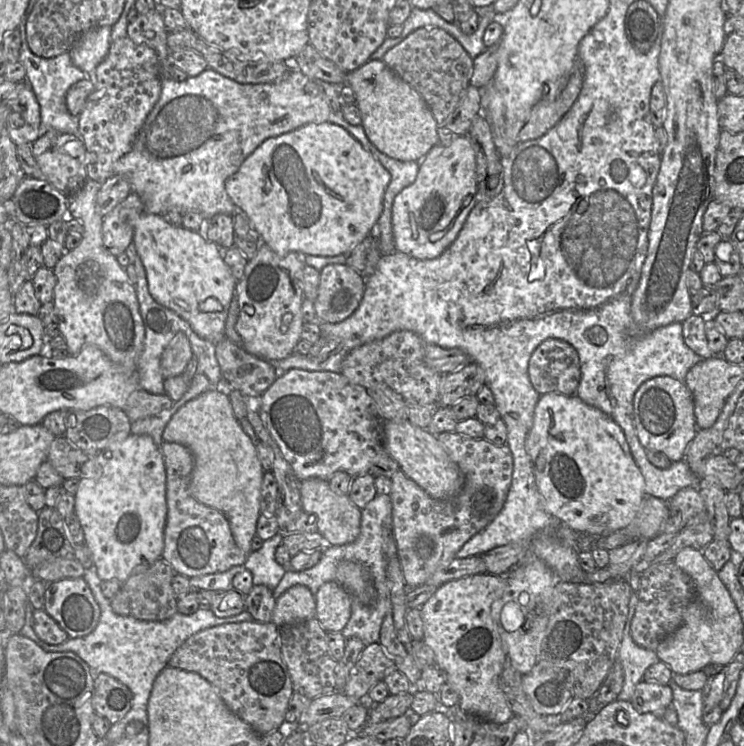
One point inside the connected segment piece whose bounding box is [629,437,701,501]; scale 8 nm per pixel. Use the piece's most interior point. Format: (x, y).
(661, 483)

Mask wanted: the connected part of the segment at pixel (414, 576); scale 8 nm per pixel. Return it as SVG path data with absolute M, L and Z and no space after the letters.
M455 431L442 432L436 437L463 476L463 486L455 497L444 500L431 497L401 469L390 478L389 496L392 502L393 535L404 581L408 588L421 586L435 571L445 568L455 558L463 544L484 529L499 514L511 485L513 458L507 444L496 446L485 438L471 438Z

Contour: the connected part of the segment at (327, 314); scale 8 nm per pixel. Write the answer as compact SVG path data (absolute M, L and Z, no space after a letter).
M328 264L320 271L318 295L313 305L316 320L338 323L359 306L365 291L362 274L347 264Z

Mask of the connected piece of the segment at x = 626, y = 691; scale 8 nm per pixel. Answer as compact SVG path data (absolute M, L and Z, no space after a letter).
M632 592L626 625L617 651L617 661L622 665L624 672L623 687L617 700L630 702L637 684L643 680L645 671L660 661L655 651L638 646L632 639L630 626L637 603L637 595Z

